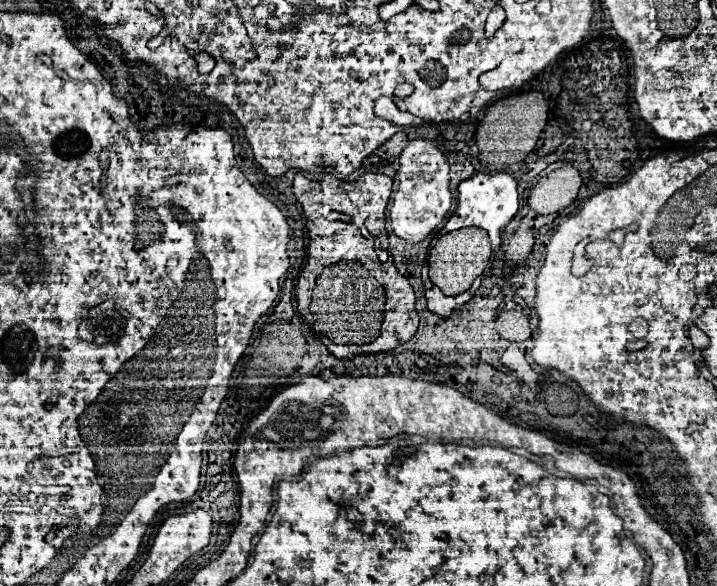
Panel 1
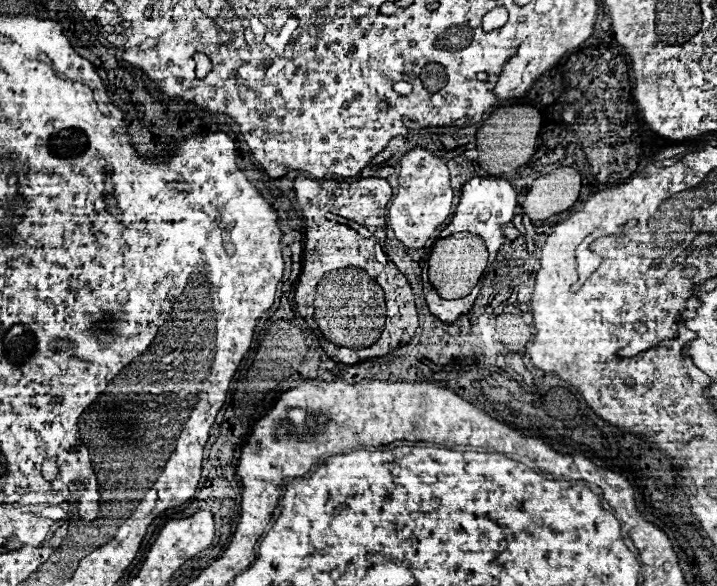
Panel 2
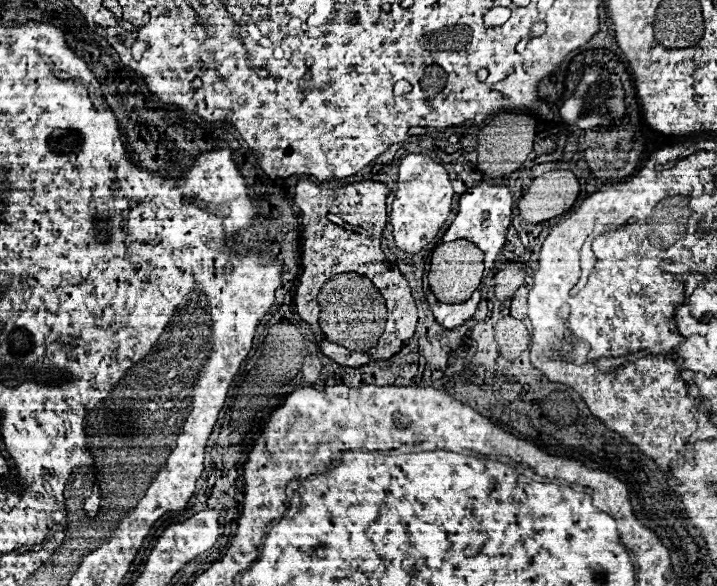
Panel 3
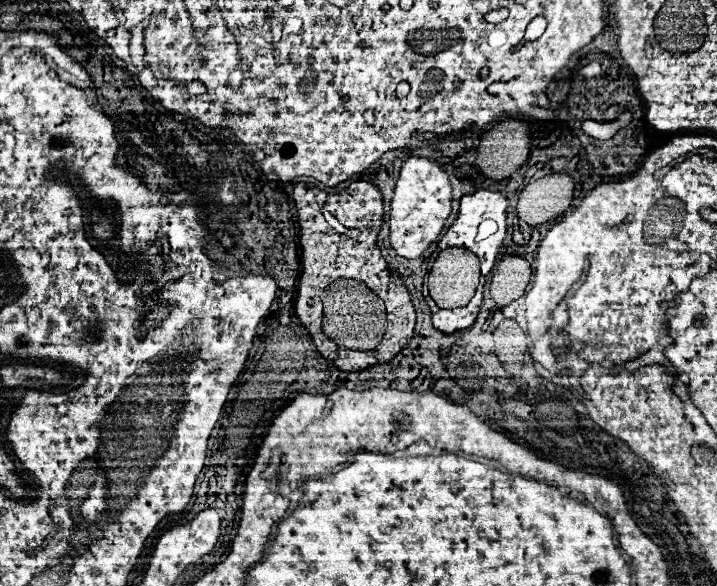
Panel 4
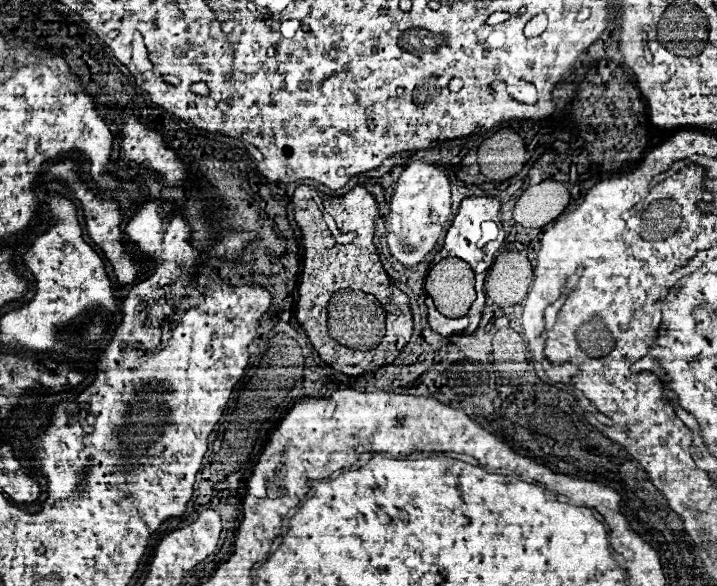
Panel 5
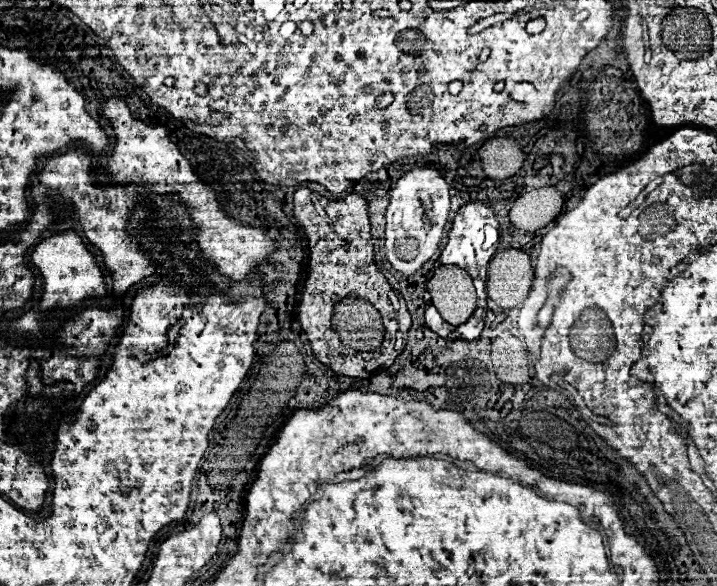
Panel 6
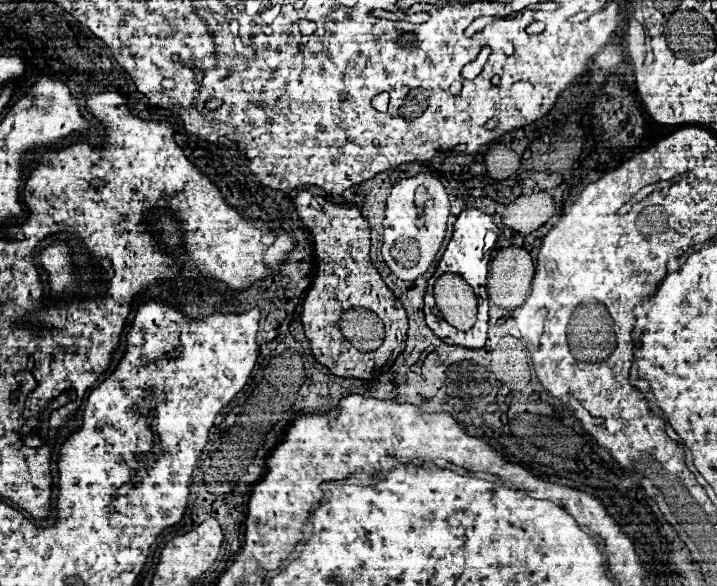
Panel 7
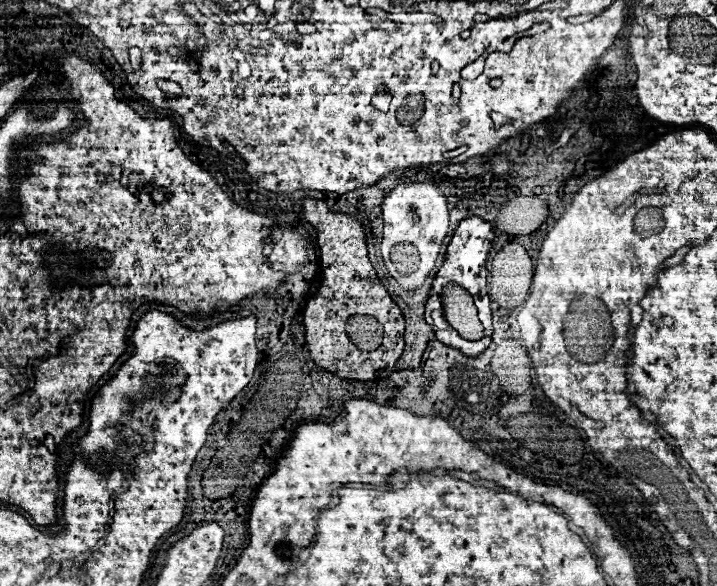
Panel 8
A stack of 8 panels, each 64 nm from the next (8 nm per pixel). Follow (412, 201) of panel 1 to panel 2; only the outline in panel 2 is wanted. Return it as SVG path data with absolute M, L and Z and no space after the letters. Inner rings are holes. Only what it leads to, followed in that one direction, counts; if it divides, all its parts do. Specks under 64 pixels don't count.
M414 148L406 152L400 160L400 174L398 174L398 192L392 198L392 206L388 210L388 222L396 234L396 238L412 250L418 250L430 240L450 216L452 210L454 190L450 188L450 174L446 164L436 158L432 152Z

